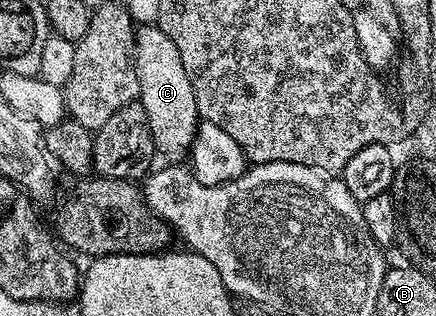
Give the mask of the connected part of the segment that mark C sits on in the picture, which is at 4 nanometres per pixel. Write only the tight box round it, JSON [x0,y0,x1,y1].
[134,23,201,157]

